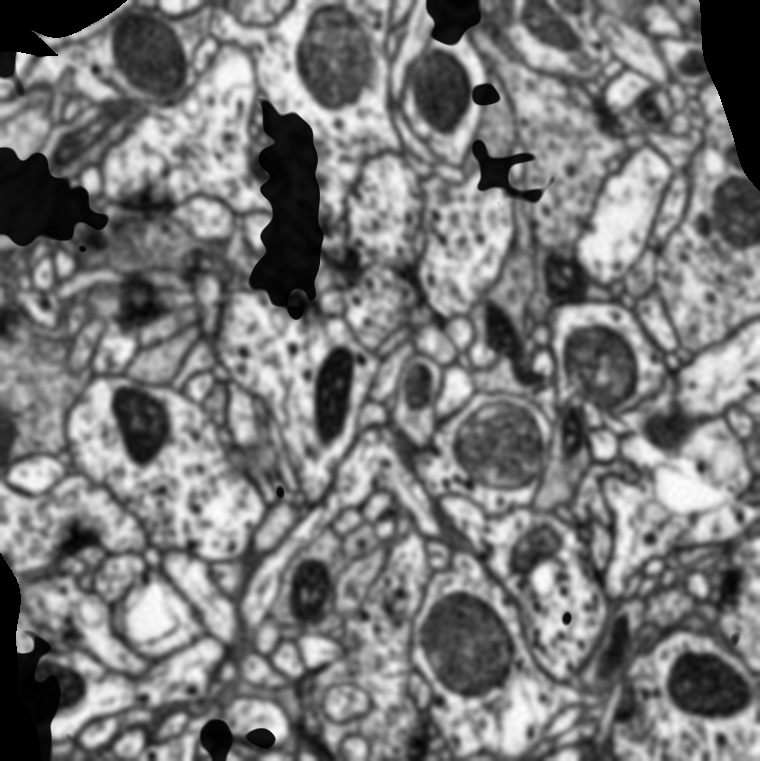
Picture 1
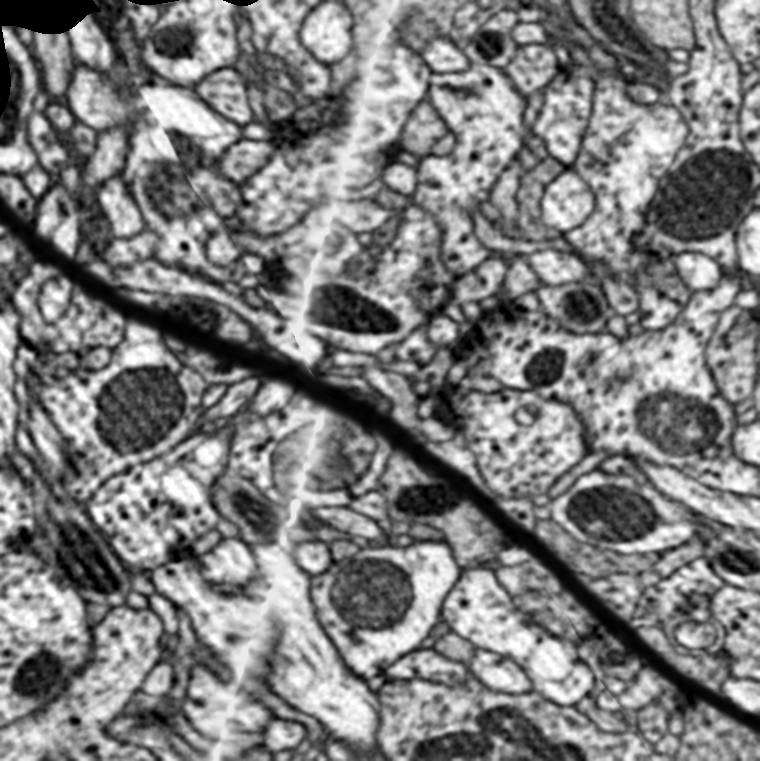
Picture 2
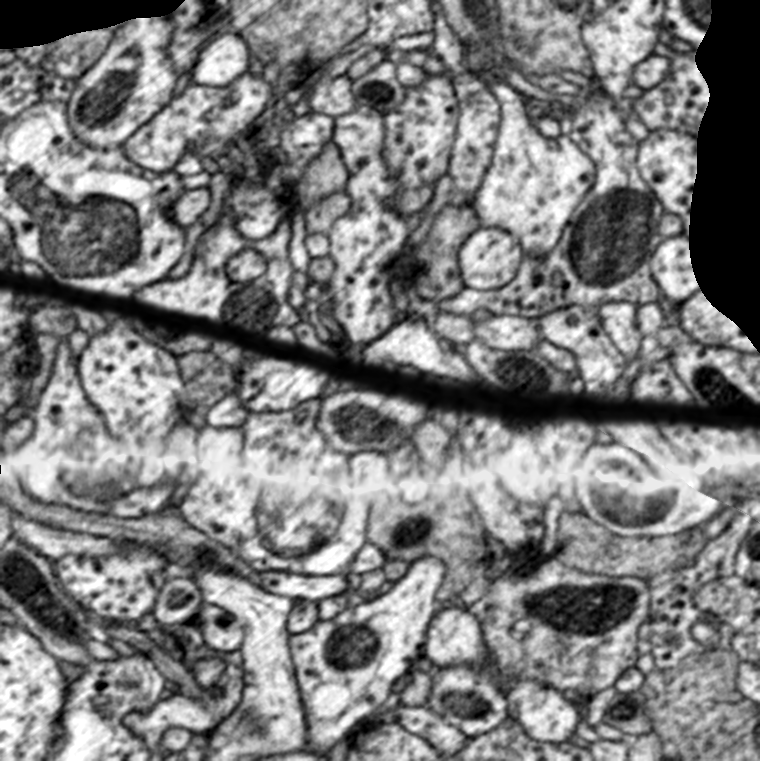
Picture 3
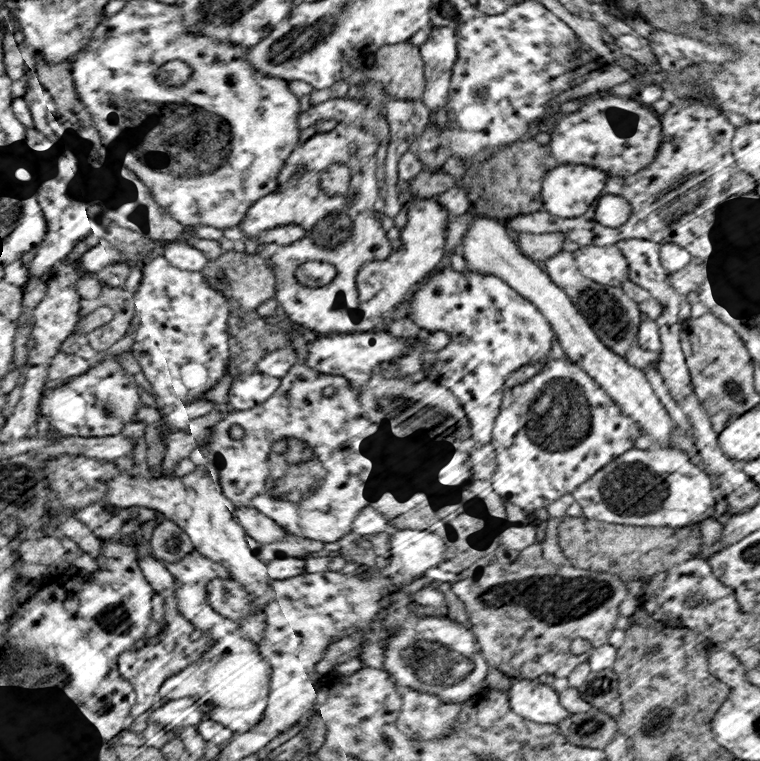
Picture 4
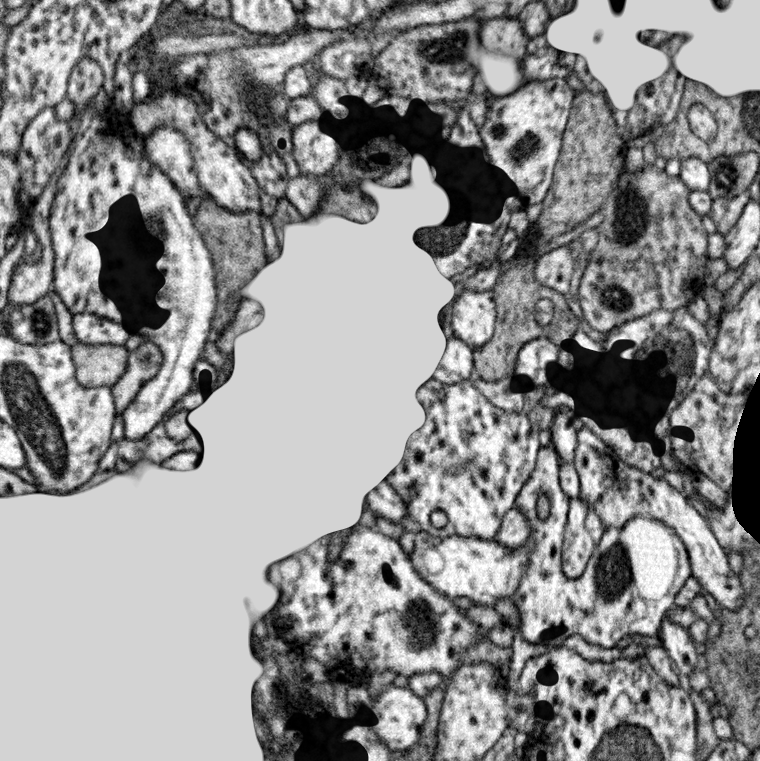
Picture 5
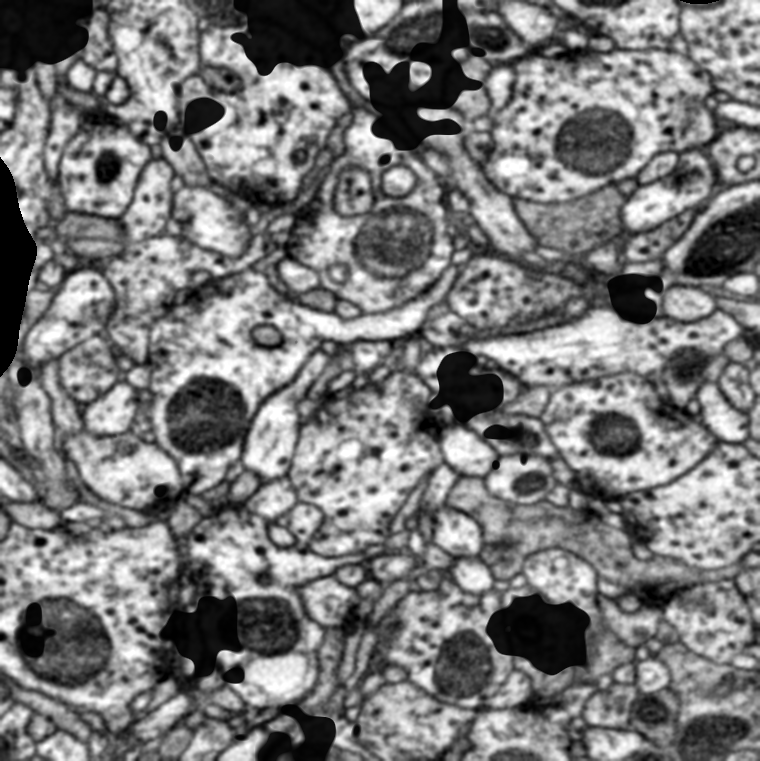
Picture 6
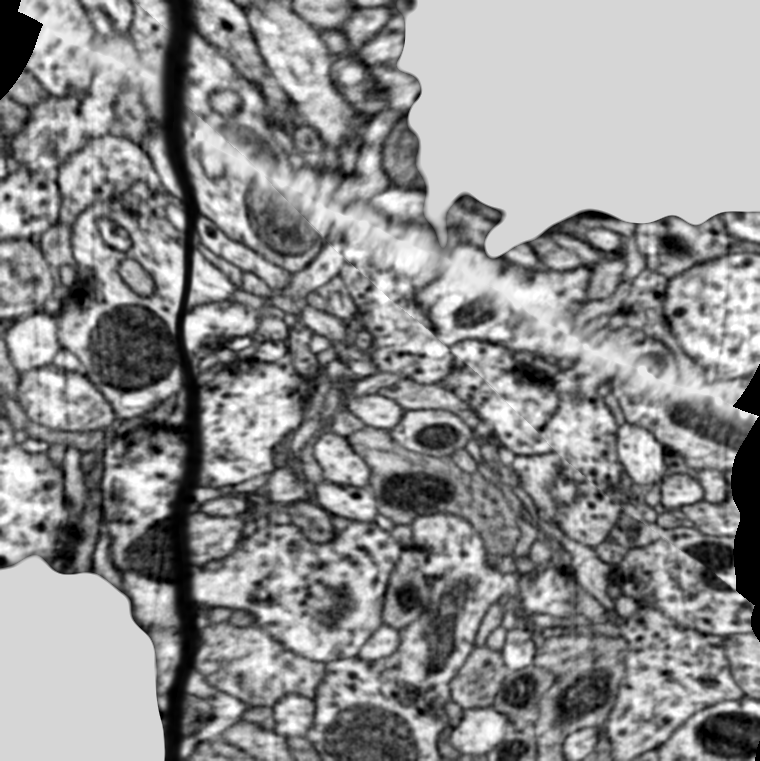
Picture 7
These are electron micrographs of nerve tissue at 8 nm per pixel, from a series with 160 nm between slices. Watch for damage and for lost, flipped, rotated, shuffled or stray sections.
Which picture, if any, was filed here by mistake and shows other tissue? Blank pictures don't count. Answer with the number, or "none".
none

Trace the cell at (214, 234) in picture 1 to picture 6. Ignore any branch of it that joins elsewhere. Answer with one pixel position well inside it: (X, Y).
(650, 206)

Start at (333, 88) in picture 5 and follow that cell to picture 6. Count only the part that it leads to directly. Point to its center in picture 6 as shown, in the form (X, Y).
(604, 342)

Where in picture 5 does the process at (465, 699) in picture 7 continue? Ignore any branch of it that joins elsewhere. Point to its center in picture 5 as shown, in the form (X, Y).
(724, 211)

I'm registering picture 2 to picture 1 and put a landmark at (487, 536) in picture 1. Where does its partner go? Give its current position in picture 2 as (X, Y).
(235, 439)

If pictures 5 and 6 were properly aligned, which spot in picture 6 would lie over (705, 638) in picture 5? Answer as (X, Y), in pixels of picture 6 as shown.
(197, 730)

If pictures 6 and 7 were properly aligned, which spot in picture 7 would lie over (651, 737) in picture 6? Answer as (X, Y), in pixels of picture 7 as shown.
(509, 718)

